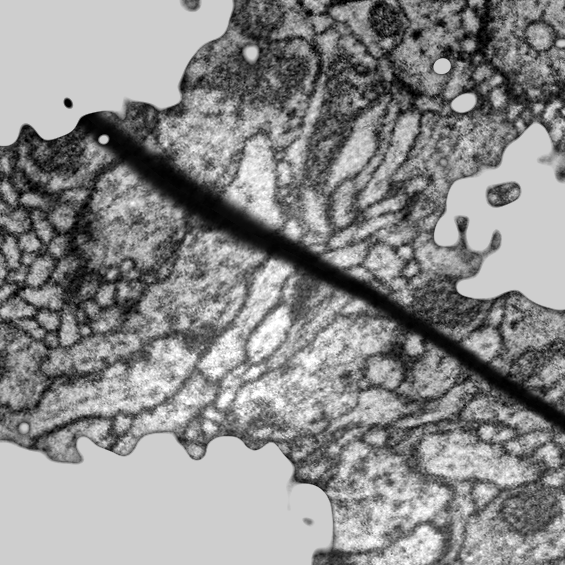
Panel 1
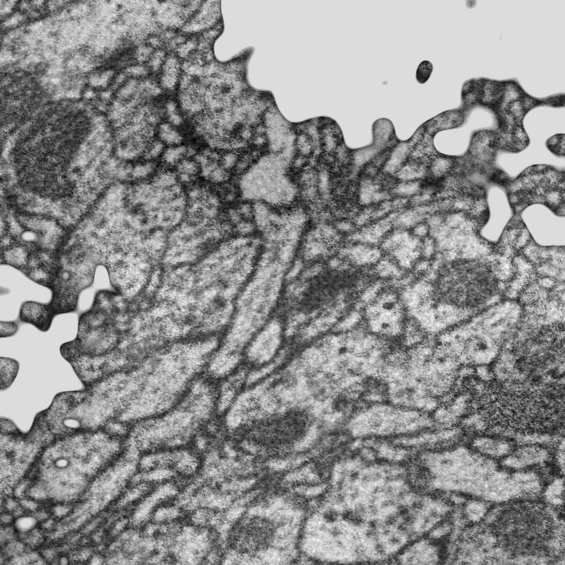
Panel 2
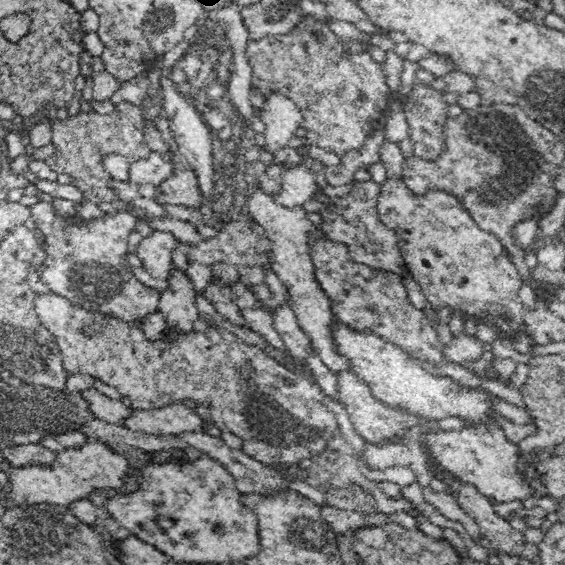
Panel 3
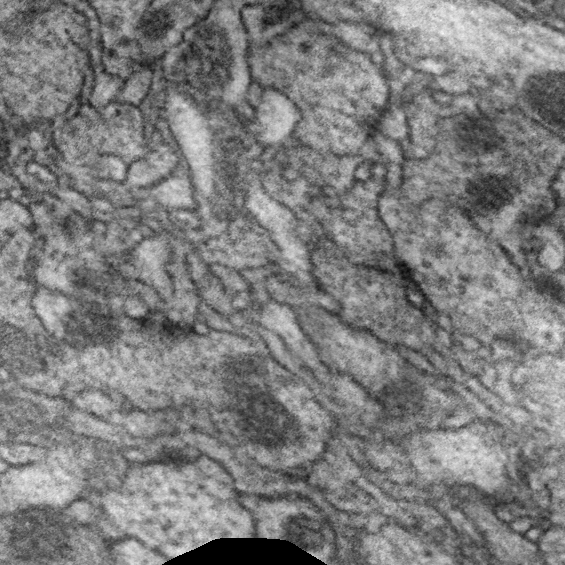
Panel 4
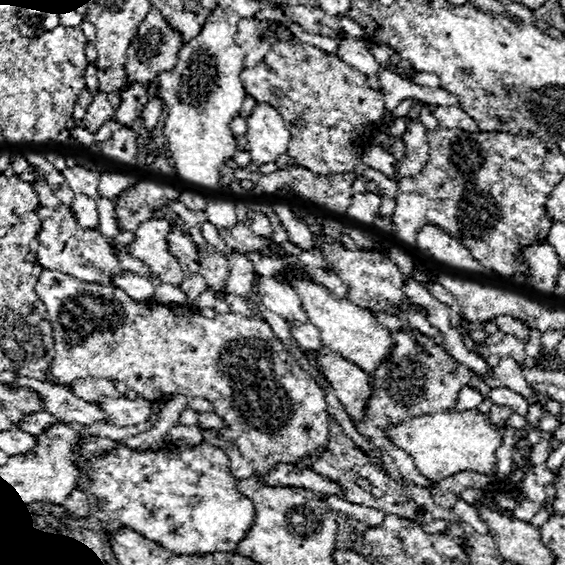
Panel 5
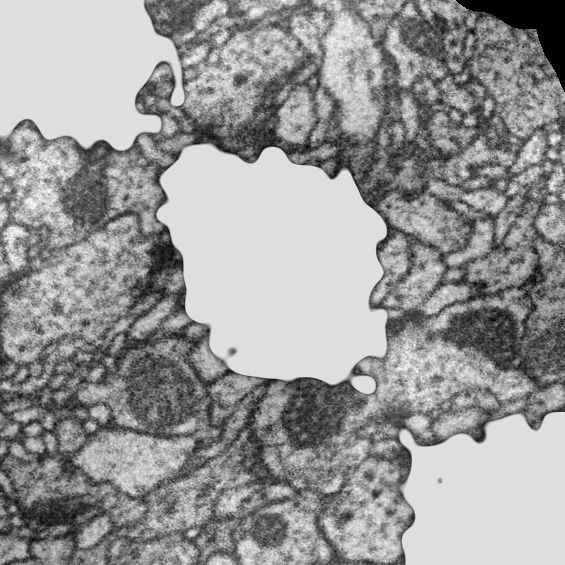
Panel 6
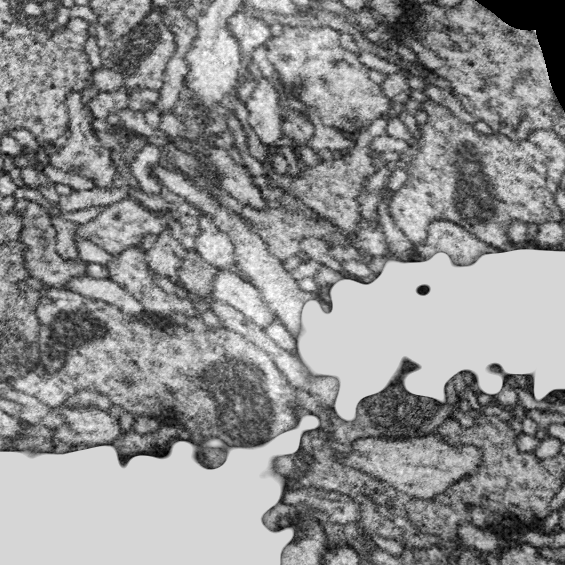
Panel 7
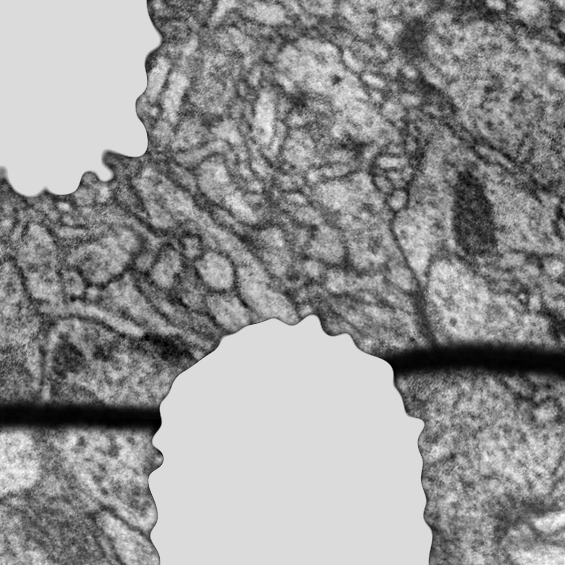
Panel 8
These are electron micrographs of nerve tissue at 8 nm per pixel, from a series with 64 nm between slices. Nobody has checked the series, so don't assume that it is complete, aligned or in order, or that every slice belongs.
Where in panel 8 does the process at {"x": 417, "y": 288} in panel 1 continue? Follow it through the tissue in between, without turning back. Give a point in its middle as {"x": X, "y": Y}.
{"x": 37, "y": 257}

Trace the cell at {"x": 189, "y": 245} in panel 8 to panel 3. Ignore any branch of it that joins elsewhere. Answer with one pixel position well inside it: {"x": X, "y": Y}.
{"x": 190, "y": 216}

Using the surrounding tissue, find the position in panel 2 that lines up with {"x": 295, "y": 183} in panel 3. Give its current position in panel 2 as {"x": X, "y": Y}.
{"x": 269, "y": 183}

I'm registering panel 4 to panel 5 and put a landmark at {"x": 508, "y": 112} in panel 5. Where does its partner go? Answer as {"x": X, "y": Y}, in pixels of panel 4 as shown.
{"x": 511, "y": 101}

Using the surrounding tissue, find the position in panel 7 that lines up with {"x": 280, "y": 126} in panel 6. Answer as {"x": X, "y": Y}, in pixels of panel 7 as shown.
{"x": 284, "y": 126}

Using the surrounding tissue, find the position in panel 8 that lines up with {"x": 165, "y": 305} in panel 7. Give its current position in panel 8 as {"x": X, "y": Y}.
{"x": 167, "y": 330}

